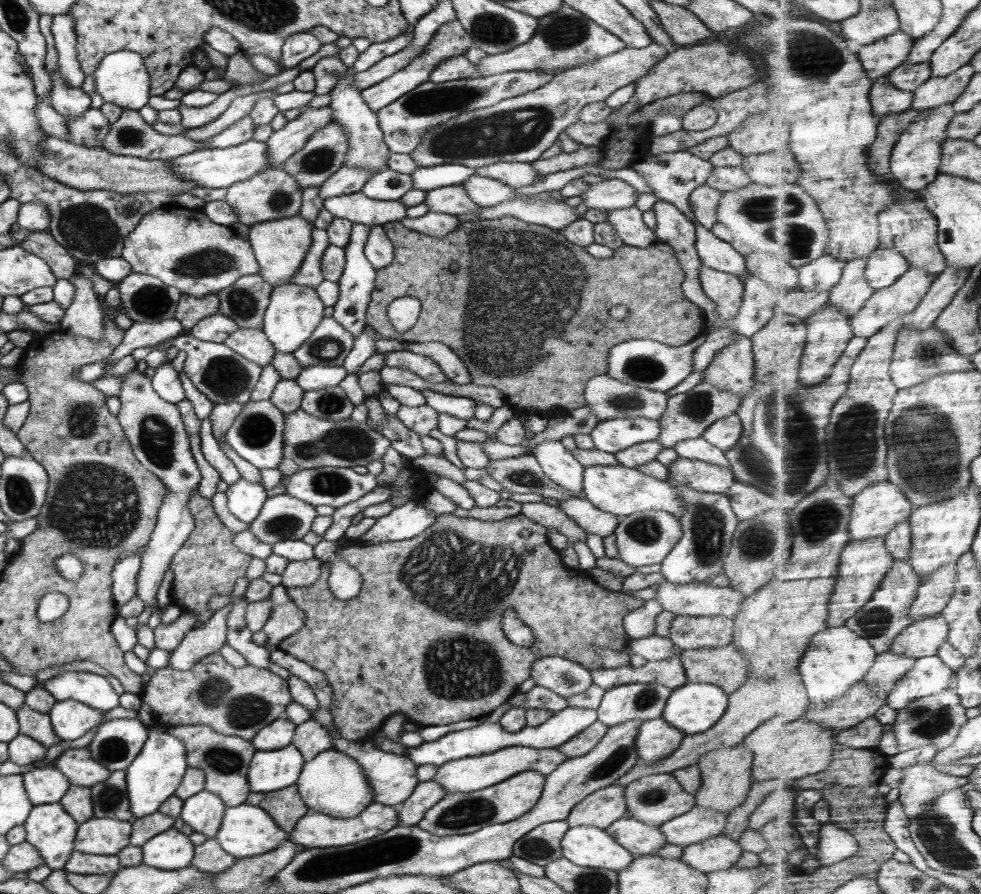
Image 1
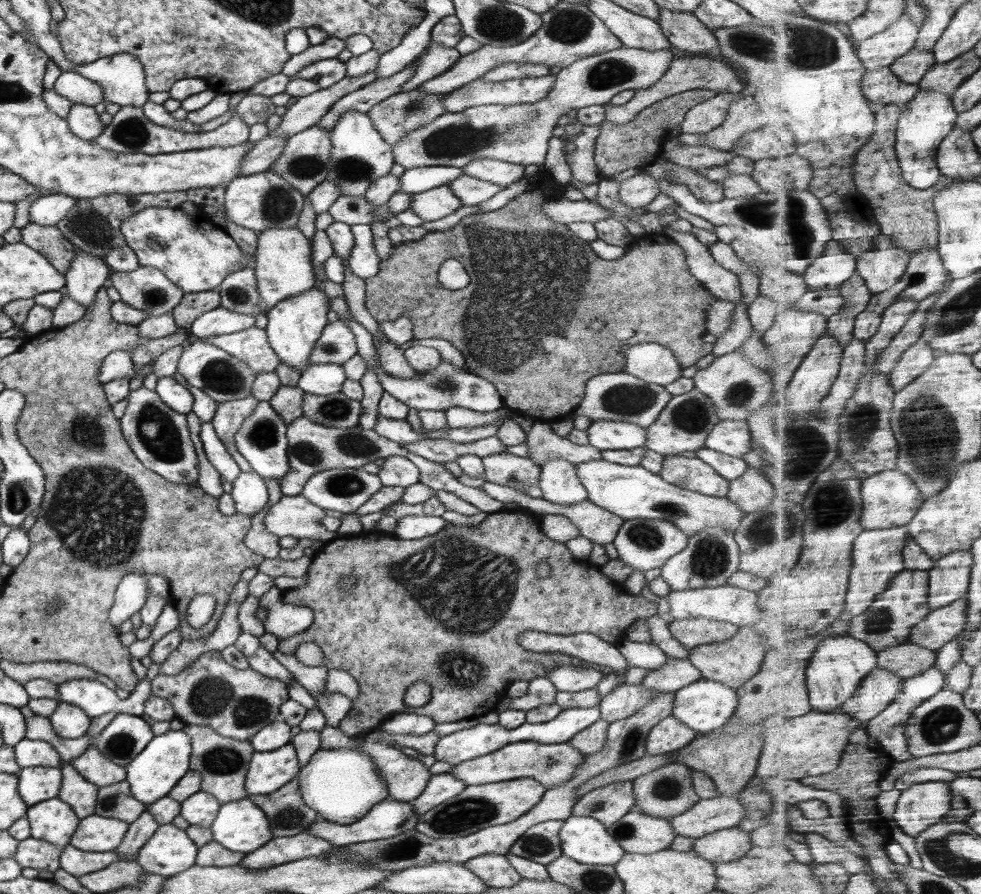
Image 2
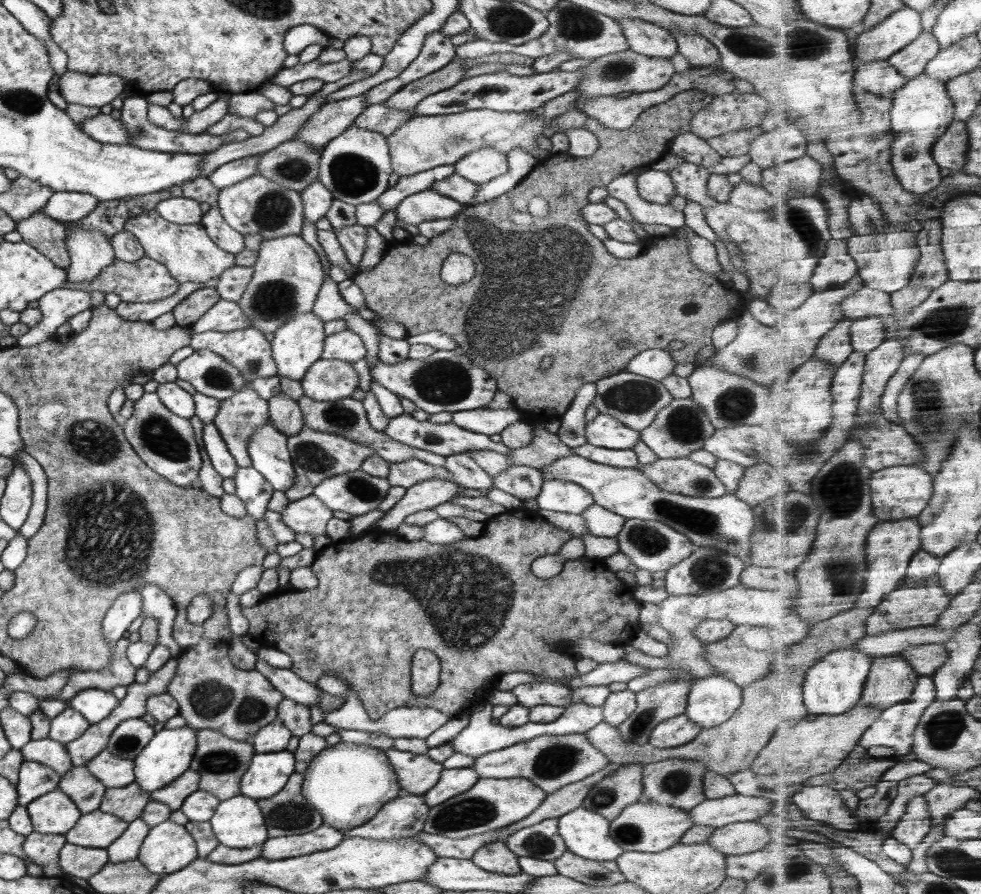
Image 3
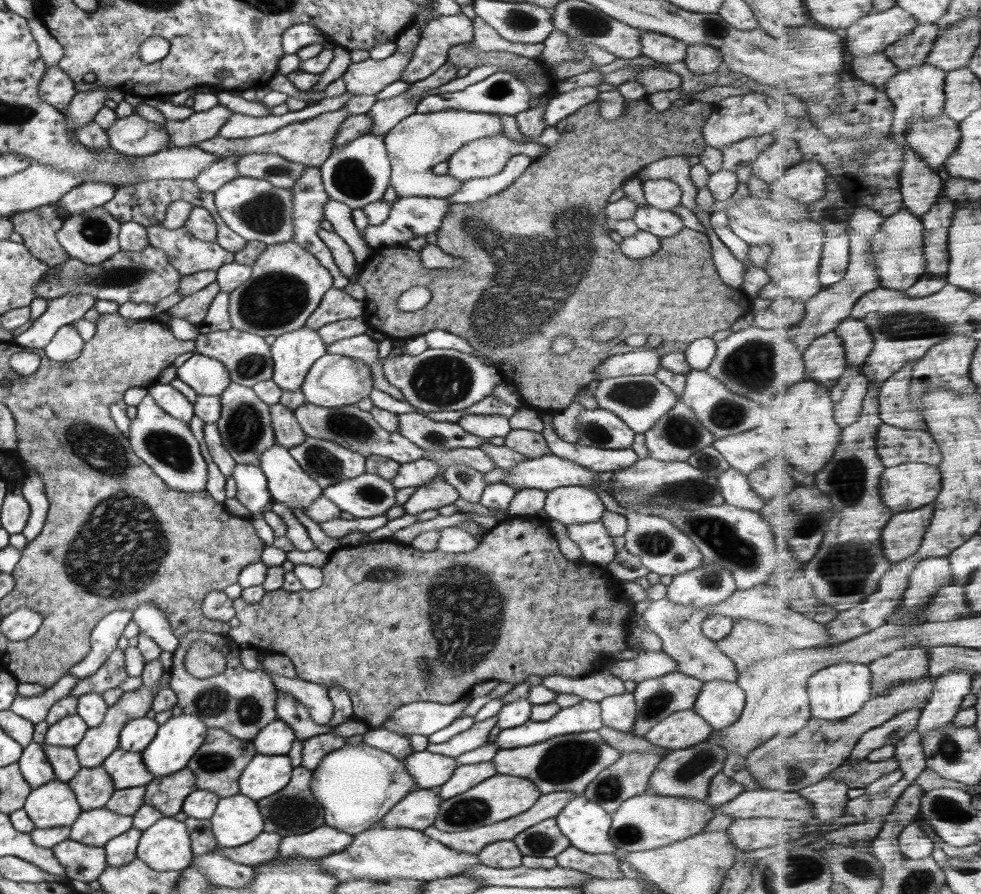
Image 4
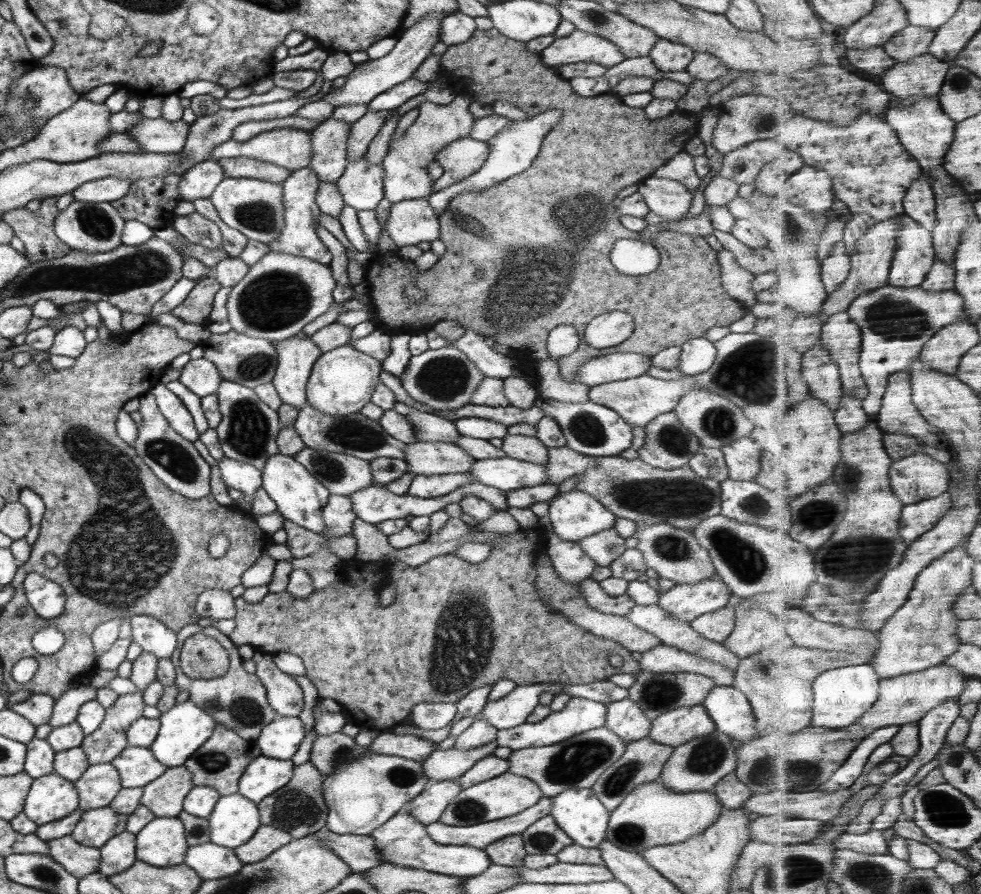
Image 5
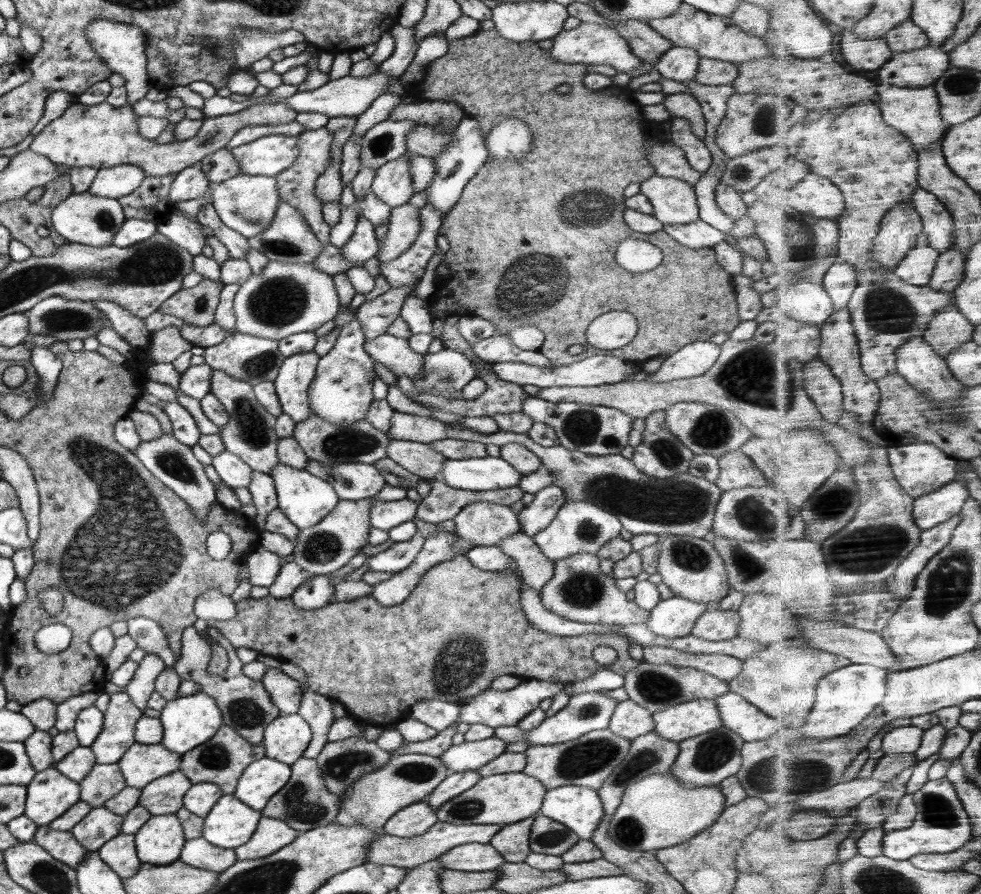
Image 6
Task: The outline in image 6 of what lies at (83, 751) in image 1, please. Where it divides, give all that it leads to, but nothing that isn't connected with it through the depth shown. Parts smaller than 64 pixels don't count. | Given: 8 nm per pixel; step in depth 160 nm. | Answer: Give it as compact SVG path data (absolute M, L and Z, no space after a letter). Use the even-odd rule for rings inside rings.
M134 743L117 762L127 786L144 788L155 778L179 769L182 754L168 750L162 743Z

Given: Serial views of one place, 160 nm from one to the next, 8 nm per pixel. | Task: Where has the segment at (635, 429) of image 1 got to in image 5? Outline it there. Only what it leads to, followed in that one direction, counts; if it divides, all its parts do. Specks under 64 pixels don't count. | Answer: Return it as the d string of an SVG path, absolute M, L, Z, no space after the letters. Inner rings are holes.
M539 395L534 406L546 416L556 420L566 437L566 445L576 452L592 457L614 456L628 450L633 439L632 426L615 410L587 400L586 402L562 402Z

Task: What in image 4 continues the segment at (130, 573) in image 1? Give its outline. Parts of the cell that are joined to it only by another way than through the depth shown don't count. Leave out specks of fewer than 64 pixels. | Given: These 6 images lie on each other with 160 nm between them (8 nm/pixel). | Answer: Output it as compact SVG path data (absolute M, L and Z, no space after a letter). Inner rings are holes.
M130 609L114 610L104 616L91 631L90 652L84 660L72 666L68 673L76 678L92 676L106 662L109 654L116 650L124 629L131 621Z

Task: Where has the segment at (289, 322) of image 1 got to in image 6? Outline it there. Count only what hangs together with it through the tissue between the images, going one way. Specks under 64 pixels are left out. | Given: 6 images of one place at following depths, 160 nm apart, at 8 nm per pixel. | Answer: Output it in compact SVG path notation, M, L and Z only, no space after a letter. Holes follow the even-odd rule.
M304 352L288 356L274 379L275 391L284 413L293 418L295 424L310 416L308 387L314 380L319 361L318 354Z

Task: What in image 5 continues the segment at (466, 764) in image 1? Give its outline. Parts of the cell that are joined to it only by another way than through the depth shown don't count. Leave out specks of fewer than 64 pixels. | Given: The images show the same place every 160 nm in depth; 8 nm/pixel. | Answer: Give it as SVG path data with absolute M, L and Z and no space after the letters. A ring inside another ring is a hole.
M605 726L593 728L550 746L513 750L507 758L507 771L529 778L541 788L544 797L553 797L563 790L592 788L598 777L624 754L626 747L627 743Z

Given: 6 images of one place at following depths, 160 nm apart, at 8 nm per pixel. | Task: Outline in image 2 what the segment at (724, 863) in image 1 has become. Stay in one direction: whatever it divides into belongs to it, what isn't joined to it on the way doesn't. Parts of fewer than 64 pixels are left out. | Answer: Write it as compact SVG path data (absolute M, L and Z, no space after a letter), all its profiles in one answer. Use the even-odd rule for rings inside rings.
M737 826L718 830L695 839L693 851L712 863L730 862L745 856L753 848L750 832Z

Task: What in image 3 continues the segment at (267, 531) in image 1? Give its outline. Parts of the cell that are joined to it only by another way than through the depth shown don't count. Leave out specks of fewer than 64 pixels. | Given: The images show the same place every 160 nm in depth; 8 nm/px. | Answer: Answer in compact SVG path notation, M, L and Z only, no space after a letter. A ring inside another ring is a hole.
M313 494L300 500L289 502L281 512L284 524L296 532L311 534L313 537L326 535L326 522L332 518L333 510L318 500Z

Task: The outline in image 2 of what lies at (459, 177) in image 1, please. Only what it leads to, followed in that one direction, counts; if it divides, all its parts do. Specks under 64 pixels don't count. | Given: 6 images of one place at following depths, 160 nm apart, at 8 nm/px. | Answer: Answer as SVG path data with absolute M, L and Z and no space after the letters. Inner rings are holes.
M438 164L418 169L406 169L399 178L399 192L406 192L406 194L424 192L442 185L450 185L460 176L464 176L461 168Z

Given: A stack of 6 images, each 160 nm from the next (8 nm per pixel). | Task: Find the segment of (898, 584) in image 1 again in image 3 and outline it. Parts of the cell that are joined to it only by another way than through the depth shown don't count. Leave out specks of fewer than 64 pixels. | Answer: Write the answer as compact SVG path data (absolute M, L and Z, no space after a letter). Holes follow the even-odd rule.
M907 577L899 590L890 594L887 600L878 605L876 612L870 616L867 622L868 636L935 625L952 602L954 602L954 597L948 595L948 591L937 579L931 577L925 583L919 583Z

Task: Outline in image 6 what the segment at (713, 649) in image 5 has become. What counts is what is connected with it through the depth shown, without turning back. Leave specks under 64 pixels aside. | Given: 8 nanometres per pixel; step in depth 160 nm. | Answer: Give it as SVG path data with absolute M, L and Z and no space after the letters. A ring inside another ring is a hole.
M574 554L558 560L554 566L552 579L542 587L540 602L552 614L562 620L604 625L646 625L650 612L642 610L627 598L627 594L616 587L613 575L600 571L599 556L594 554Z

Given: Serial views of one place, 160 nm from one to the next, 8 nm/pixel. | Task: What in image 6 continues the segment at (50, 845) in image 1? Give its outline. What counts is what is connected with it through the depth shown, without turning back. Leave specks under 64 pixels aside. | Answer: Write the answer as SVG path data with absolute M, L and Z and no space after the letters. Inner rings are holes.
M55 767L41 770L27 786L24 816L46 826L81 800L80 785Z

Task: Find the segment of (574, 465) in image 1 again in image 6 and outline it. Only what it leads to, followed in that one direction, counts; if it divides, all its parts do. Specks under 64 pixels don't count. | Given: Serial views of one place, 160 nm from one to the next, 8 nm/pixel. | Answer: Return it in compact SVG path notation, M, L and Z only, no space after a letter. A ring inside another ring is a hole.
M566 501L552 519L552 522L544 529L533 536L536 544L542 550L546 558L556 564L562 558L570 555L594 554L598 555L598 550L612 538L616 538L621 533L623 525L610 511L596 506L594 503L586 501Z

